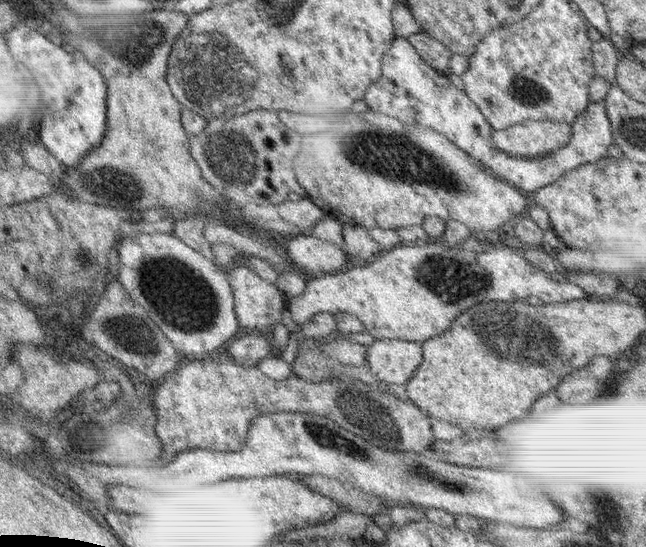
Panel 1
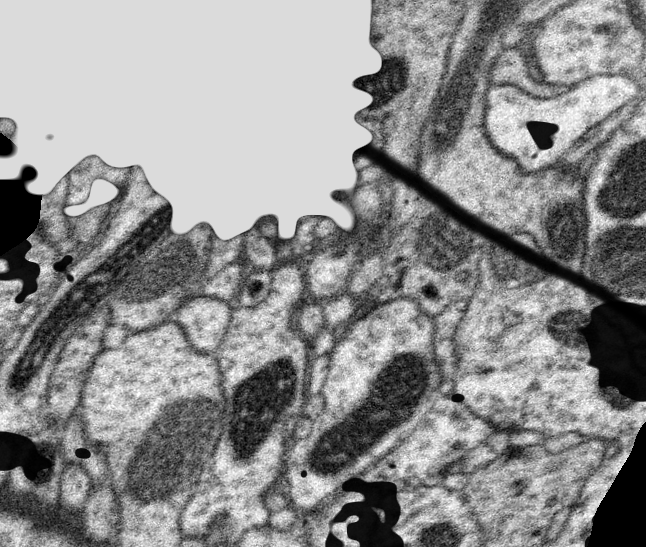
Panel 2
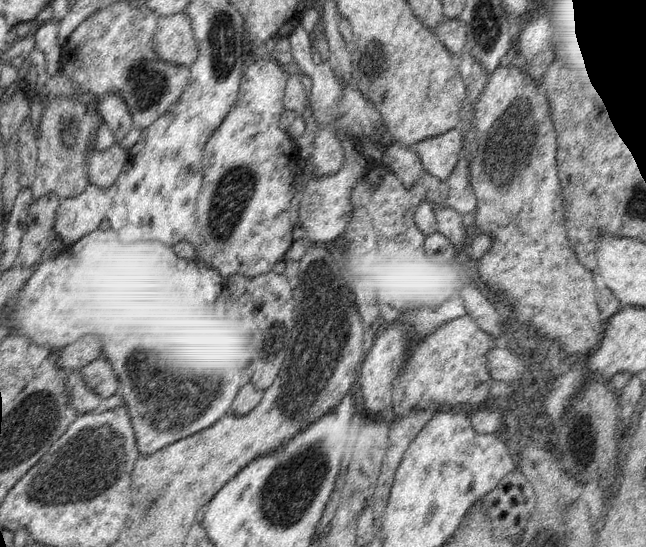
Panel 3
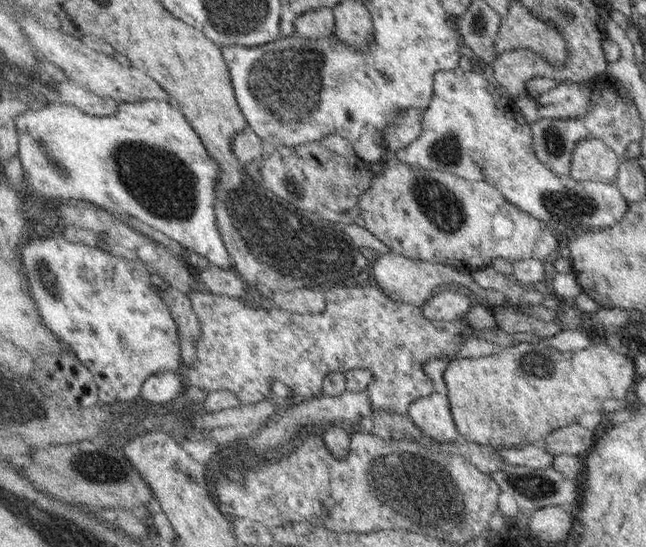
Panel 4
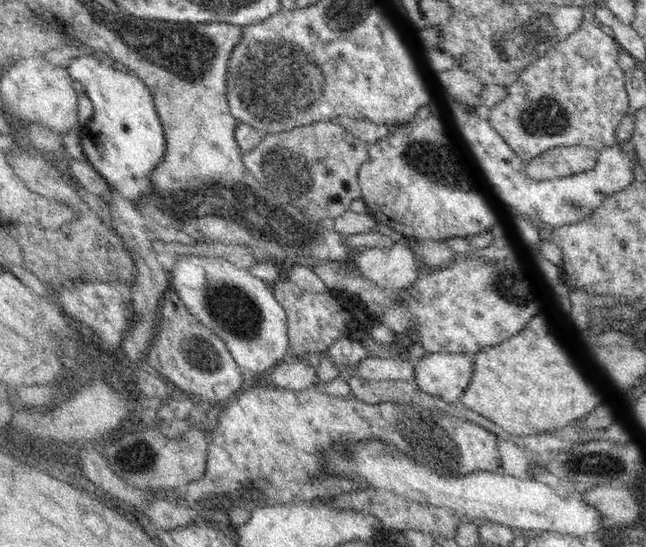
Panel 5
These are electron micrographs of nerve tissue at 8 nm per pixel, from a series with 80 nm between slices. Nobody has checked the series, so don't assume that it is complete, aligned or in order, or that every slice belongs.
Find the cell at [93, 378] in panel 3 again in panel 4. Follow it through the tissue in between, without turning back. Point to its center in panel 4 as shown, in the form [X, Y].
[321, 24]

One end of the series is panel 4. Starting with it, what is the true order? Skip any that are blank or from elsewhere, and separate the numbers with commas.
4, 3, 5, 1, 2

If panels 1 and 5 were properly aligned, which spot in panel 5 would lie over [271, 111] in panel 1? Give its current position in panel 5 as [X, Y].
[331, 118]

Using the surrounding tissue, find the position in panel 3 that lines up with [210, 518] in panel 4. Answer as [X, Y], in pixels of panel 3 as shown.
[612, 333]

